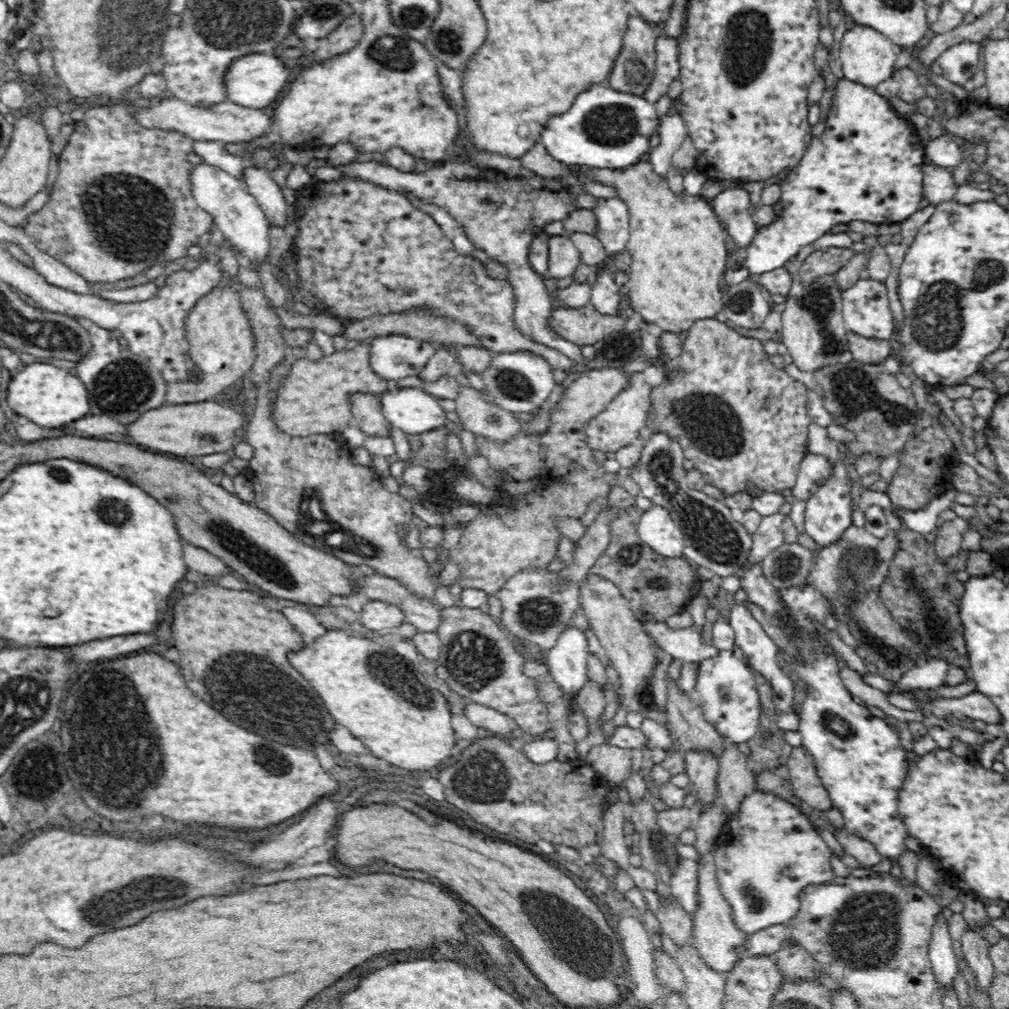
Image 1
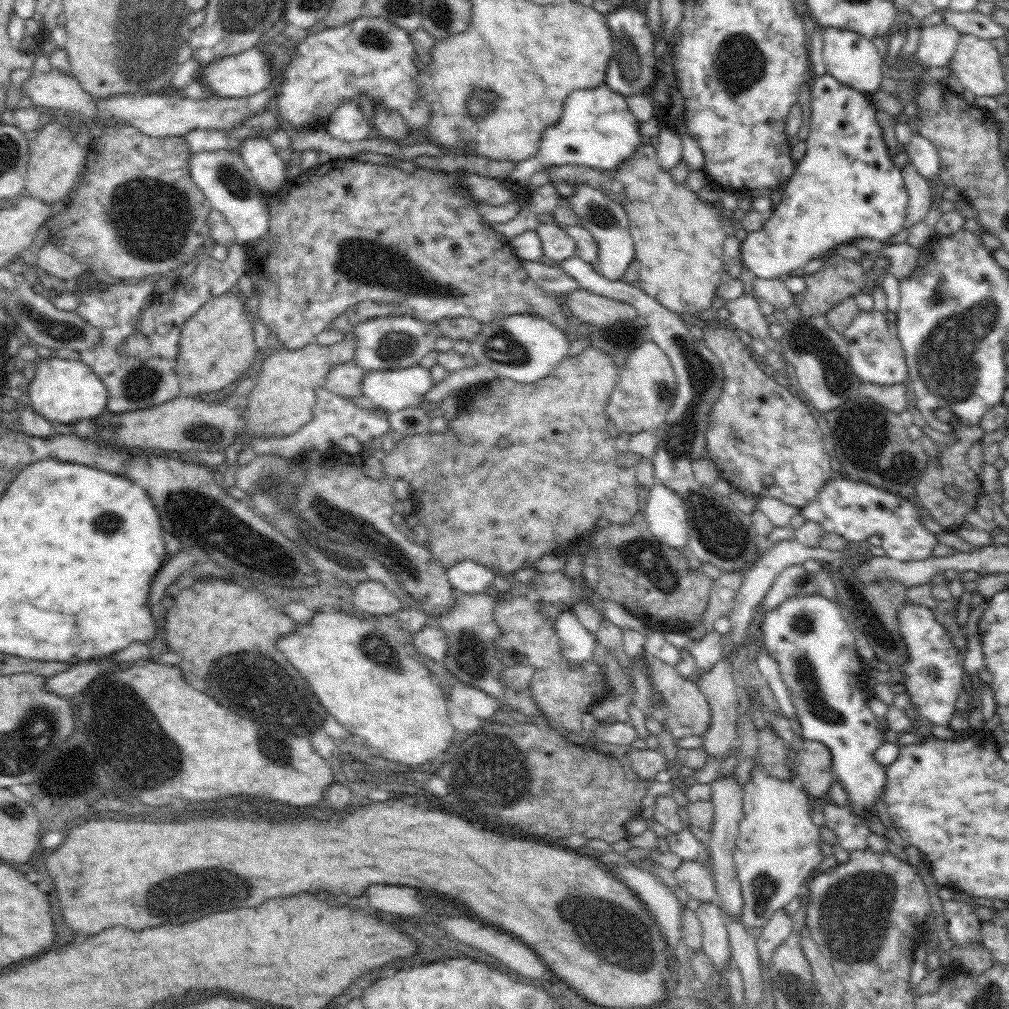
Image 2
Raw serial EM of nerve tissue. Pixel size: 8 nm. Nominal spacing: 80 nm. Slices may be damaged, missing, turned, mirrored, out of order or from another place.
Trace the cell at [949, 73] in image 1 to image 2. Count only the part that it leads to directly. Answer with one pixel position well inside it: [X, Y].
[937, 45]

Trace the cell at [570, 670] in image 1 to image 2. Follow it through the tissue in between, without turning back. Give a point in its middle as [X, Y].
[578, 644]

